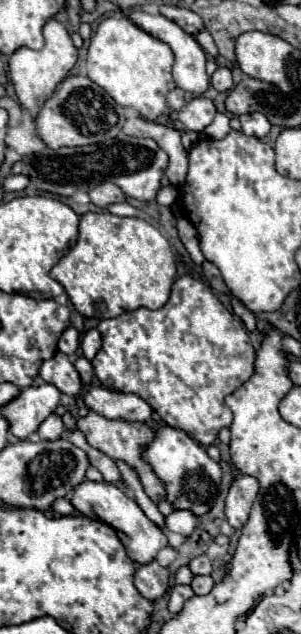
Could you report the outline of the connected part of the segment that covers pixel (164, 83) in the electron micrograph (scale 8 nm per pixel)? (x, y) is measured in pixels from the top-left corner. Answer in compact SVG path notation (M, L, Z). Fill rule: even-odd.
M111 16L101 20L87 48L87 76L103 88L119 106L135 108L143 120L157 122L167 114L167 94L175 88L171 78L173 52L171 48L141 32L127 16Z

